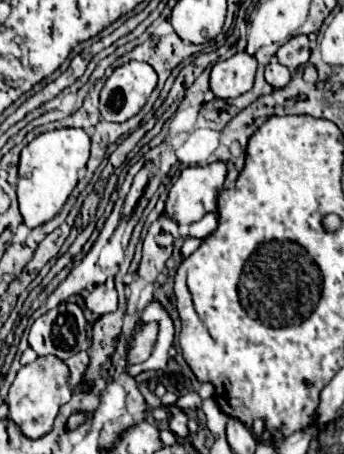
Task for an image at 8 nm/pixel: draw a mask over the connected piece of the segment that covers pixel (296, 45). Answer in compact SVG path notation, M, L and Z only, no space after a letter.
M294 36L284 46L280 46L280 50L276 52L276 58L278 58L280 64L288 66L290 72L294 72L298 66L306 64L308 58L310 58L308 38L306 36Z

